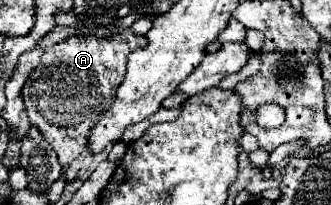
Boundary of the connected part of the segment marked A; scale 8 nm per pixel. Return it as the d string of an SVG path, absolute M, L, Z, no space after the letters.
M124 30L104 40L90 34L70 36L46 48L40 66L22 88L22 98L30 122L38 126L42 136L52 144L62 166L70 164L86 148L86 136L90 136L100 114L110 108L110 98L114 98L114 90L126 74L128 54L143 48L144 44L144 35Z

